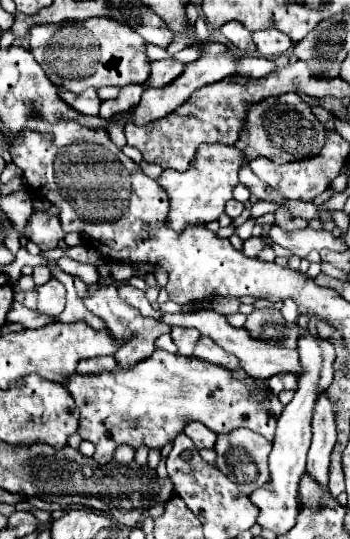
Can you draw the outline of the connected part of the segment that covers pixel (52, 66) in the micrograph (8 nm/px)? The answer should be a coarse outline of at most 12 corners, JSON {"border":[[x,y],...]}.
{"border":[[109,17],[35,25],[29,51],[73,93],[143,83],[145,41]]}

